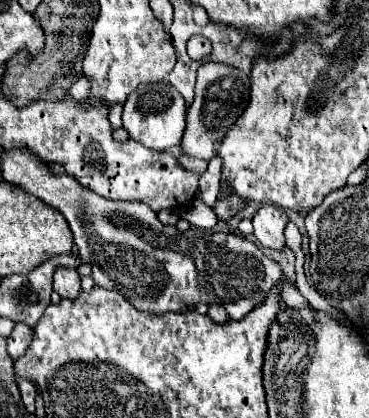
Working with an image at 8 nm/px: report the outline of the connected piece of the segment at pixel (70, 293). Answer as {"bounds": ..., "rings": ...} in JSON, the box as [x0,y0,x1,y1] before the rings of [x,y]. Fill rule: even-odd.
{"bounds":[54,267,80,299],"rings":[[[58,267],[54,271],[54,291],[64,299],[76,299],[80,293],[80,277],[76,269]]]}

